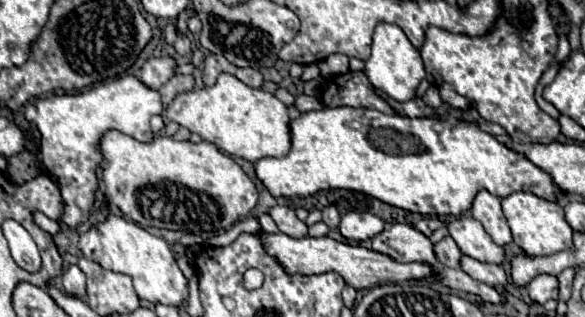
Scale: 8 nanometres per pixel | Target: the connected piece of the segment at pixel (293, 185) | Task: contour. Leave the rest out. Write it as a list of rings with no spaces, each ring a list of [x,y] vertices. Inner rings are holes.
[[[338,106],[338,108],[322,108],[322,110],[314,110],[314,112],[304,112],[300,114],[298,118],[294,118],[290,122],[290,136],[292,136],[292,146],[290,146],[290,152],[282,158],[260,158],[256,164],[254,164],[254,170],[256,170],[256,176],[260,178],[260,182],[268,188],[268,192],[274,196],[274,198],[280,198],[280,196],[300,196],[300,198],[308,198],[320,190],[356,190],[356,192],[362,192],[362,194],[368,194],[368,196],[374,196],[390,206],[396,206],[396,208],[402,208],[402,210],[408,210],[408,212],[420,212],[420,214],[428,214],[428,216],[448,216],[448,214],[462,214],[466,212],[470,206],[472,206],[472,200],[474,196],[480,192],[480,190],[488,190],[490,194],[494,196],[510,196],[512,192],[518,192],[518,190],[524,190],[524,192],[532,192],[540,198],[546,198],[546,200],[556,200],[556,186],[550,182],[550,178],[546,178],[546,174],[542,174],[542,170],[538,170],[538,166],[534,166],[532,162],[526,162],[526,158],[522,158],[522,154],[514,154],[514,150],[506,150],[506,146],[502,146],[492,134],[488,132],[482,132],[476,124],[466,124],[466,122],[456,122],[456,124],[450,124],[446,120],[434,120],[434,118],[408,118],[408,116],[388,116],[388,114],[382,114],[378,110],[368,110],[368,108],[350,108],[350,106]]]

